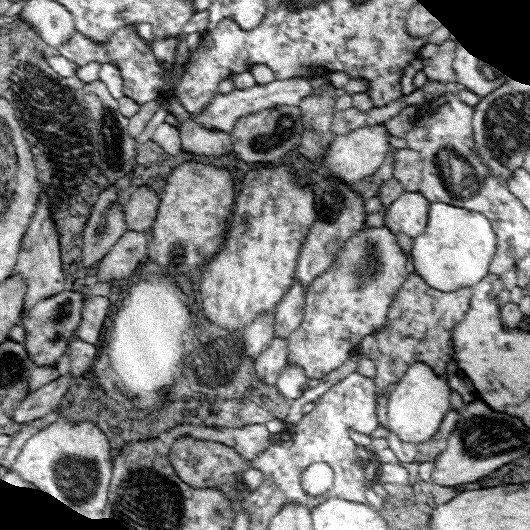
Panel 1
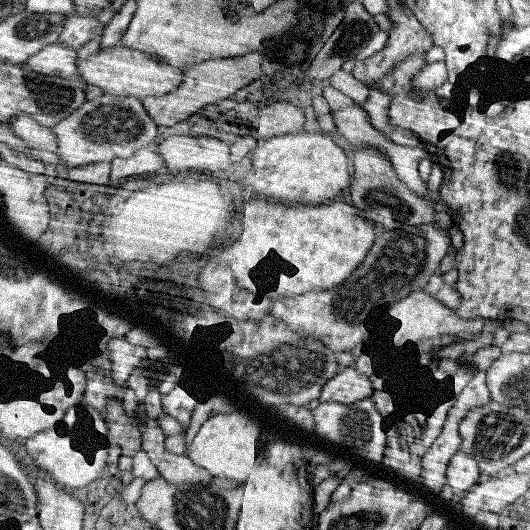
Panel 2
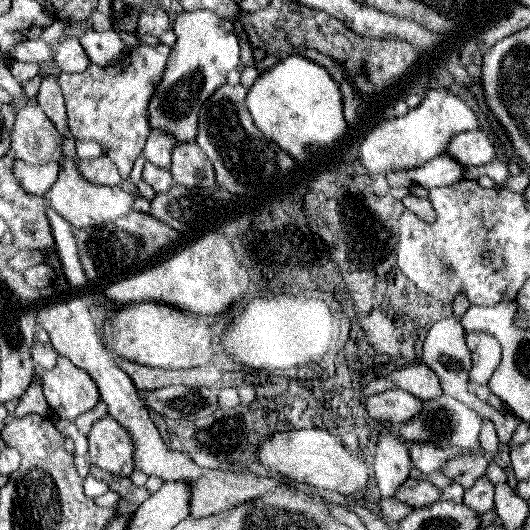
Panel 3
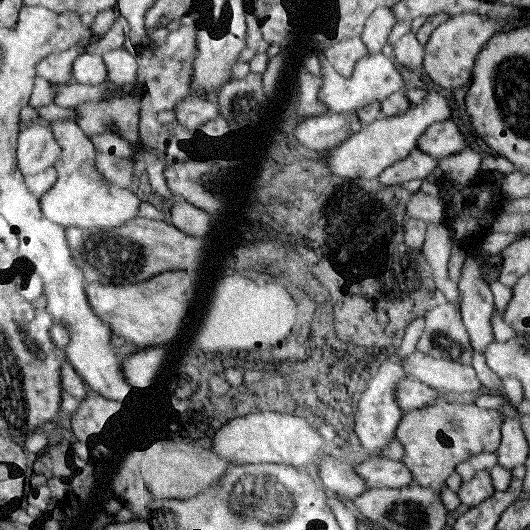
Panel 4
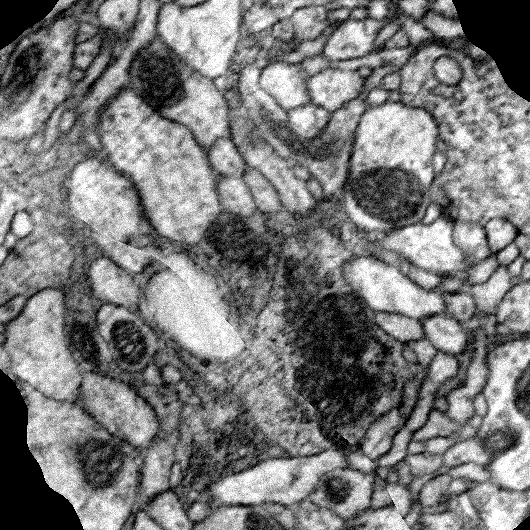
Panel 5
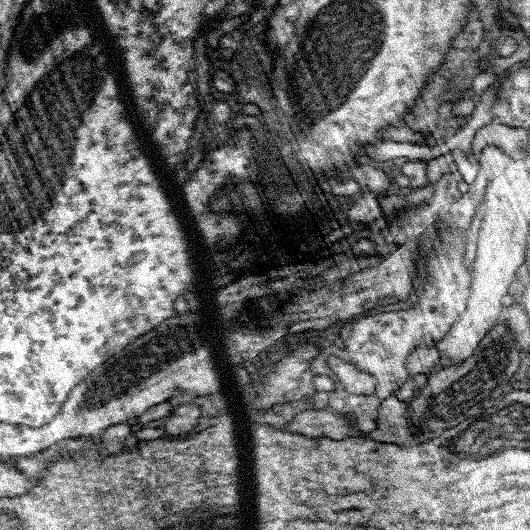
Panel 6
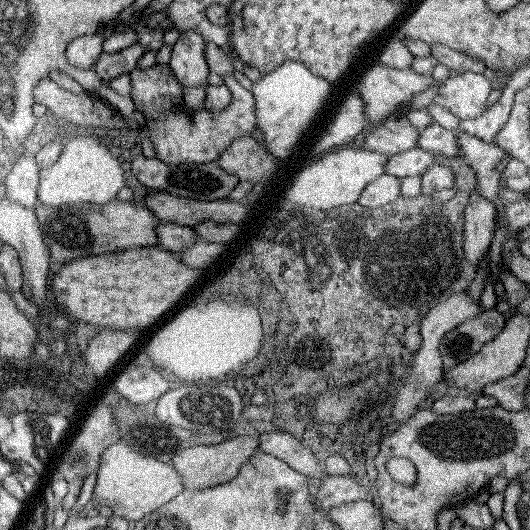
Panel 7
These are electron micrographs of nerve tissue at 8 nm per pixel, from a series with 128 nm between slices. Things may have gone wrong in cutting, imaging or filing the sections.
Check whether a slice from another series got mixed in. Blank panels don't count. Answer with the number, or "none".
6

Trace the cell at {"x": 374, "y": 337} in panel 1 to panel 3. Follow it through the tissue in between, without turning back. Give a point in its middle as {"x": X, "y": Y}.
{"x": 244, "y": 161}

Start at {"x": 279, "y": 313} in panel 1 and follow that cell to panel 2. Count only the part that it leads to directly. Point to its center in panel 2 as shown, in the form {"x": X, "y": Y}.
{"x": 240, "y": 305}

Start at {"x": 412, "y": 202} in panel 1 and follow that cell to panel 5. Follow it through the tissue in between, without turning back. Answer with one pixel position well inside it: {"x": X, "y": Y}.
{"x": 308, "y": 122}

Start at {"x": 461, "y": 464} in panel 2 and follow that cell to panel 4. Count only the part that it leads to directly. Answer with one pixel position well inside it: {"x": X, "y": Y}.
{"x": 37, "y": 147}

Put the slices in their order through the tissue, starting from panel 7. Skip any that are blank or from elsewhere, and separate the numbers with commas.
7, 5, 4, 3, 2, 1

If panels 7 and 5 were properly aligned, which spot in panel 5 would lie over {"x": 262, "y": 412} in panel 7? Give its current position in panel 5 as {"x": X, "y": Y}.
{"x": 165, "y": 392}

